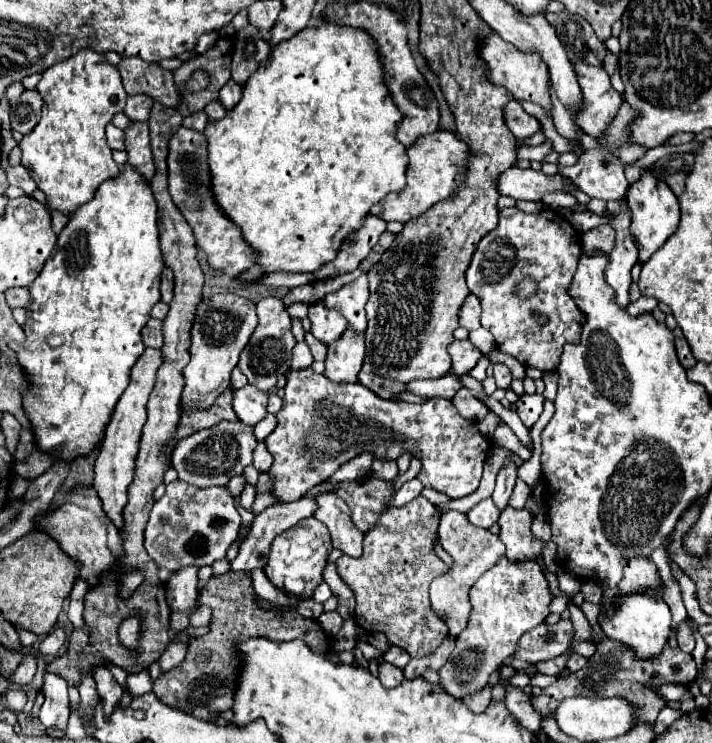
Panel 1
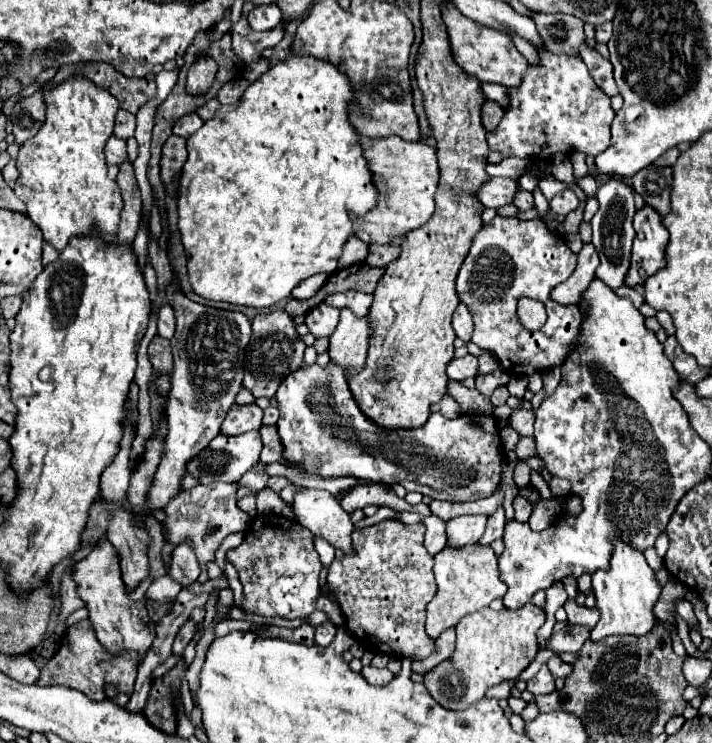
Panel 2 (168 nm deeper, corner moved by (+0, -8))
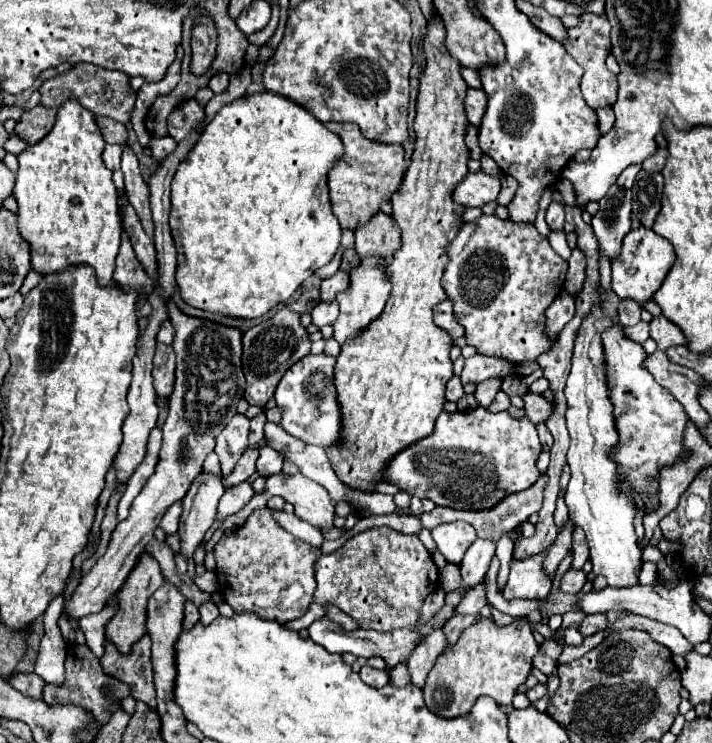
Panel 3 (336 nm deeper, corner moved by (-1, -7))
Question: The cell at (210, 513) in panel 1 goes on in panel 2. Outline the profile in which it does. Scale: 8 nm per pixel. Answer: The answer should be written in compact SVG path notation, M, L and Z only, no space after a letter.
M212 483L212 485L196 485L192 489L182 489L174 501L166 507L166 529L168 537L166 541L176 547L178 543L190 539L196 551L196 557L202 565L214 561L214 553L220 547L220 543L230 533L246 531L246 525L250 523L250 517L238 509L236 505L236 491L238 483Z

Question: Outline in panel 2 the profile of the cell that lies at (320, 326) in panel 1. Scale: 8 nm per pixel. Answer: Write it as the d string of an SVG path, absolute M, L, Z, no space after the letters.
M326 303L314 307L306 315L306 325L314 337L330 337L338 325L338 315L340 311L336 307L328 307Z

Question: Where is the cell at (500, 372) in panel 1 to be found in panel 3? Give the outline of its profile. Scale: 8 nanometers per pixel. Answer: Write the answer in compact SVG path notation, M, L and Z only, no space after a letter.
M499 390L495 400L493 400L493 404L487 410L489 412L501 412L501 410L507 410L507 408L509 408L509 396L503 390Z

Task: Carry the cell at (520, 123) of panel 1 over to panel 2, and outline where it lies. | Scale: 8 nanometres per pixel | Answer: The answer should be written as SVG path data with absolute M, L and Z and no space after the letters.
M484 101L484 105L482 105L482 125L484 125L484 129L494 131L500 119L502 119L502 107L494 101Z

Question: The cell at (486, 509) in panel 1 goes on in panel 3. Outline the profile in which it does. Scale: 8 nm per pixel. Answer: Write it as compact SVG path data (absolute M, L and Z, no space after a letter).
M451 522L451 524L437 526L431 530L431 534L439 552L447 558L447 562L455 562L455 564L463 560L465 550L477 538L475 528L471 528L471 524L467 522Z

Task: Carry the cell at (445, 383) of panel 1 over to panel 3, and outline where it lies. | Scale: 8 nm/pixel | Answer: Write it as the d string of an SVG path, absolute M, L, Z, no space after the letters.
M491 378L491 380L481 382L481 384L477 386L477 390L475 390L473 396L477 398L477 404L479 404L479 406L487 408L487 406L495 400L495 394L497 394L499 388L501 388L501 380L499 380L499 378Z

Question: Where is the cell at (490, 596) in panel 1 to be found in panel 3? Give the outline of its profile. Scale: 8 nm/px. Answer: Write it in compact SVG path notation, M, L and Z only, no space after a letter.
M479 616L461 632L457 644L437 658L435 666L427 674L423 686L425 704L431 712L445 718L463 716L479 696L491 696L505 708L512 704L515 690L527 680L537 652L539 644L535 642L531 624L525 616L515 618L507 626L495 624L493 618Z

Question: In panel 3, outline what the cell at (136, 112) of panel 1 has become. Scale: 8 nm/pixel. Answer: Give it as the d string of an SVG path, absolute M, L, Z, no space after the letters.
M97 116L97 122L99 122L99 128L101 128L107 144L119 144L119 146L127 144L125 124L119 124L119 122L115 122L111 118L105 118L105 116Z

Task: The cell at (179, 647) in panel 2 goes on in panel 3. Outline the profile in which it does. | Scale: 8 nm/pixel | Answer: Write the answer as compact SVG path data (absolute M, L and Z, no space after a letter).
M193 602L185 604L185 620L183 620L183 630L191 630L199 620L199 612L197 606Z

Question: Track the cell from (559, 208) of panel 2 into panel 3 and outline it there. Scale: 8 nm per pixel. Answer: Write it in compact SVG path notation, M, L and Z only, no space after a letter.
M553 200L547 208L547 224L551 230L563 230L565 224L565 202Z

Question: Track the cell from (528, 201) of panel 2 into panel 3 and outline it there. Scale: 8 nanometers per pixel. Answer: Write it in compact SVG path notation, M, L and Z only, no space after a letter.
M503 174L503 176L501 176L501 186L503 186L503 190L501 190L499 198L497 198L497 204L507 206L507 204L509 204L509 200L513 200L513 196L515 196L515 192L517 192L519 184L517 184L517 180L515 180L513 176Z

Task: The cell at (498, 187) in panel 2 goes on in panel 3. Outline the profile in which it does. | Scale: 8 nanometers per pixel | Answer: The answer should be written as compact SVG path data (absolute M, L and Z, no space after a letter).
M485 172L469 174L465 180L455 188L453 200L463 206L483 206L487 202L493 202L501 192L501 180L493 178Z

